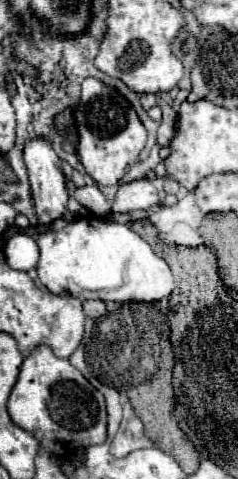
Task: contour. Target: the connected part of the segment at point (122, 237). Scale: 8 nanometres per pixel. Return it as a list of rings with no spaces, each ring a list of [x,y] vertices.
[[[90,216],[68,222],[60,230],[48,230],[38,236],[40,260],[38,280],[52,294],[70,294],[102,302],[158,302],[174,290],[174,278],[168,264],[154,254],[146,240],[126,224]]]

